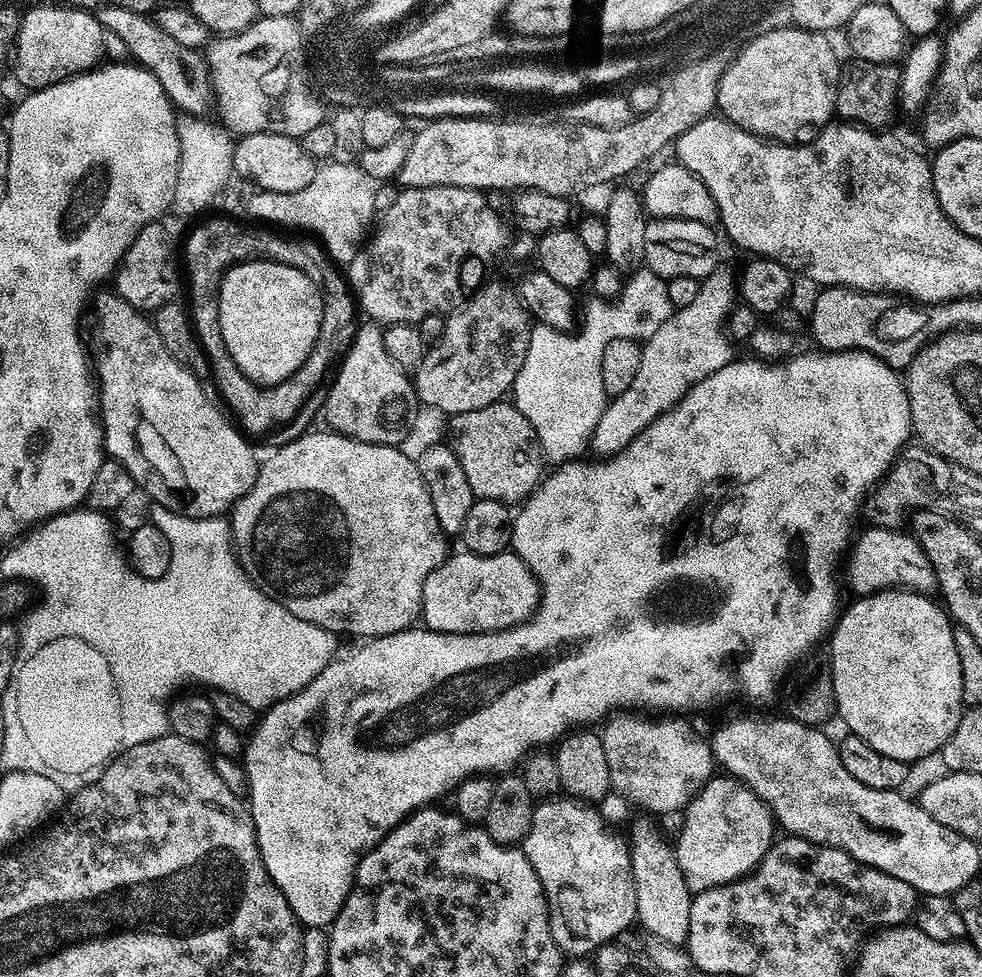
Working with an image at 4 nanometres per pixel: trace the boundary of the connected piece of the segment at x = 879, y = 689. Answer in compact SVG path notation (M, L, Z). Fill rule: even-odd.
M887 588L884 592L875 592L872 596L862 596L853 599L853 604L848 609L839 613L838 619L830 633L832 640L832 677L834 678L834 698L836 699L836 711L839 719L844 719L847 731L851 735L862 738L878 754L887 754L889 758L898 758L905 762L912 760L924 760L927 756L935 757L944 743L954 734L954 730L960 721L960 715L964 713L965 702L962 694L962 666L958 663L958 650L954 646L954 624L947 611L939 603L932 601L931 595L923 592L909 592L907 588Z

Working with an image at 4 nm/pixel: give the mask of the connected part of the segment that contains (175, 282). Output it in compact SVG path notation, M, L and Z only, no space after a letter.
M164 222L148 224L140 229L134 242L120 259L120 267L114 273L114 291L130 306L145 314L155 313L157 308L177 299L176 291L182 288L182 268L178 263L178 244L172 241Z

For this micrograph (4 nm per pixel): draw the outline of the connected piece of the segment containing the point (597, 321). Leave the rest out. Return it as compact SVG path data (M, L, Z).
M640 266L625 279L619 296L592 298L585 308L583 305L580 332L560 331L541 323L533 327L526 362L522 362L522 370L512 383L511 395L517 410L534 426L540 451L549 465L579 461L580 455L589 451L594 426L610 403L602 386L602 354L614 338L643 342L657 333L658 326L674 311L670 294L666 294L667 285L664 277Z

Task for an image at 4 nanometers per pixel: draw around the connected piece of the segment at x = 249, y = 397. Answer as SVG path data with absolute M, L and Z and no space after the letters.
M338 266L332 270L332 276L336 276L336 296L332 296L328 288L320 288L323 294L323 316L322 325L319 326L319 338L315 340L314 349L311 350L303 366L282 383L260 387L246 378L237 363L230 357L230 352L226 350L218 312L190 312L193 331L205 355L208 370L212 372L214 384L219 394L235 411L233 417L245 433L264 434L294 419L306 400L321 384L326 372L328 370L330 372L337 361L351 348L358 327L356 300L345 275Z

